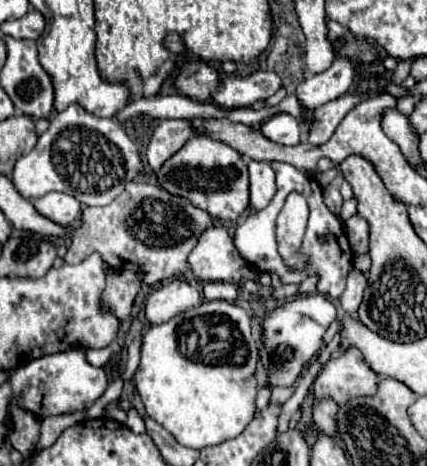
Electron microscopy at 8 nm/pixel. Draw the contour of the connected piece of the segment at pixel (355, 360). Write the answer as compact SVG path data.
M347 348L347 352L323 366L313 382L313 398L319 402L323 396L331 396L331 400L343 406L351 396L375 396L379 380L381 376L367 368L359 348Z

